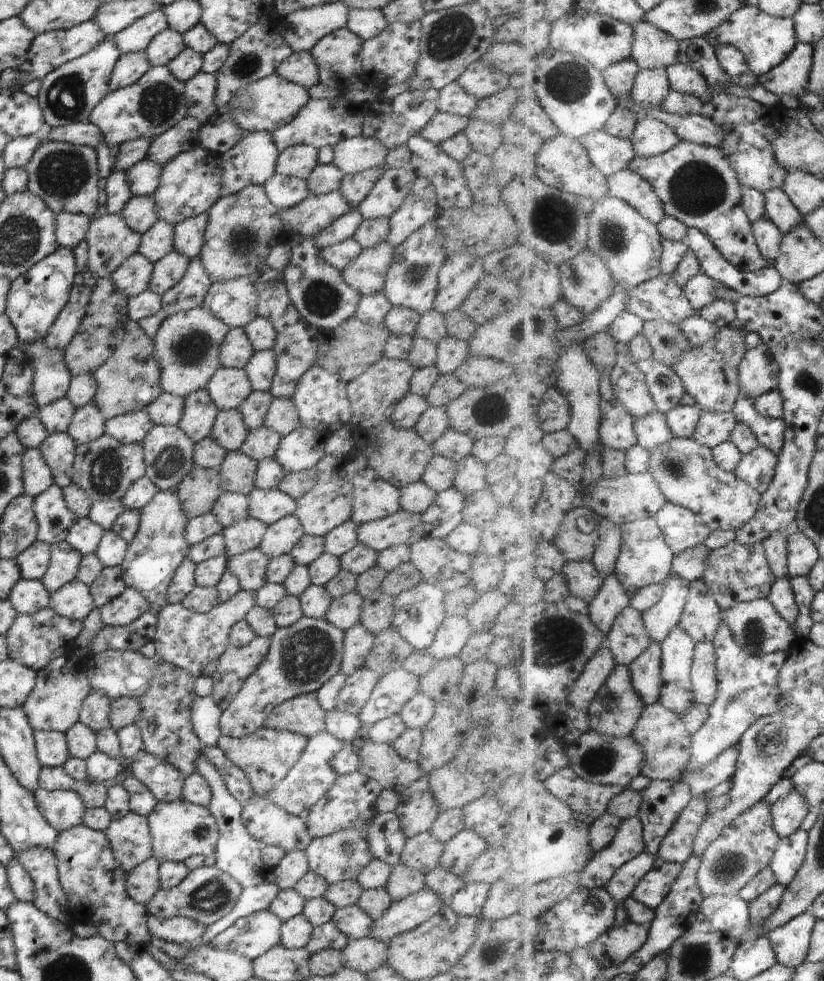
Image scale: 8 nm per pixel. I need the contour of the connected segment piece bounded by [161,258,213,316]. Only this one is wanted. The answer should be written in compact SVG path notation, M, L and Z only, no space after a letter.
M198 258L190 260L180 282L161 296L161 310L168 316L200 307L212 284L202 262Z

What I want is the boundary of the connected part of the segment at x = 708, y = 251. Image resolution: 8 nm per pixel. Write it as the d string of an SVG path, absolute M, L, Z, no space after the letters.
M690 229L688 237L683 242L689 248L691 247L699 256L701 266L703 267L703 274L714 278L714 280L721 283L724 287L737 291L740 296L766 297L776 293L776 290L779 290L784 285L785 279L774 266L760 271L744 272L734 264L731 264L723 256L723 252L719 250L719 247L699 229Z

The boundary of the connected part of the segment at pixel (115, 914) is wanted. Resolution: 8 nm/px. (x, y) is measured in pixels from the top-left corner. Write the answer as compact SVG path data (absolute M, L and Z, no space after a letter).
M79 825L59 834L53 851L57 861L59 880L73 906L90 910L91 918L102 939L114 944L142 944L151 942L144 905L136 903L127 894L127 874L116 861L110 842L104 833Z

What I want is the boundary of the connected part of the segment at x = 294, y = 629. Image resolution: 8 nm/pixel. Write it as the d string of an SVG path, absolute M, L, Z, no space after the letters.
M303 617L296 625L277 628L264 661L220 716L221 735L245 738L264 728L269 715L285 701L305 693L315 694L340 669L345 632L325 618Z

